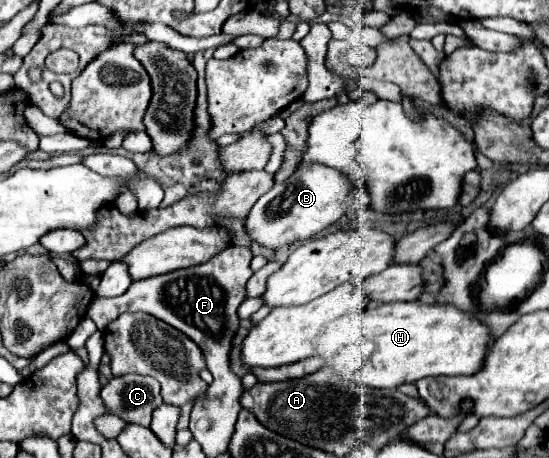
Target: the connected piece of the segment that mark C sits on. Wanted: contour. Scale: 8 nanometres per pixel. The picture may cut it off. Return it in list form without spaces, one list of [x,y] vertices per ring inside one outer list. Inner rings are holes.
[[[140,374],[112,376],[100,396],[116,416],[140,426],[150,426],[152,412],[164,402],[158,380]]]

